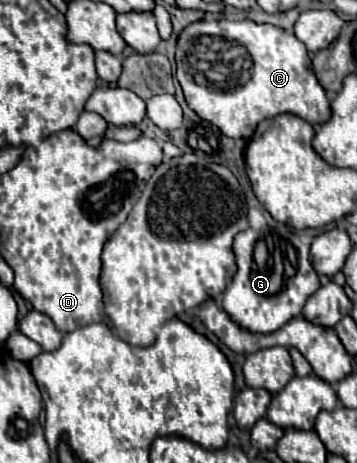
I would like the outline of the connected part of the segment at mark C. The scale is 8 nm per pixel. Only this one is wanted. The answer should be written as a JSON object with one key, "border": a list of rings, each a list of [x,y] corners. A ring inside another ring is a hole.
{"border":[[[215,20],[215,22],[193,22],[181,30],[177,42],[177,80],[183,88],[187,106],[207,122],[213,122],[223,134],[231,138],[251,138],[257,124],[265,118],[273,118],[277,114],[295,114],[305,122],[317,126],[329,120],[331,108],[325,90],[319,86],[311,58],[307,54],[305,44],[291,32],[277,28],[273,24],[255,24],[253,20],[233,22],[233,20]],[[197,36],[221,36],[227,40],[235,40],[245,46],[253,66],[249,70],[249,78],[241,78],[241,74],[221,76],[219,72],[209,70],[189,70],[189,58],[185,52],[191,48],[191,40]]]}

